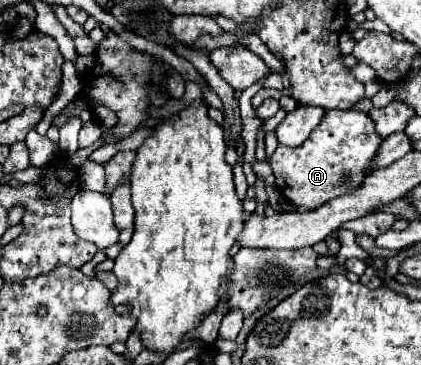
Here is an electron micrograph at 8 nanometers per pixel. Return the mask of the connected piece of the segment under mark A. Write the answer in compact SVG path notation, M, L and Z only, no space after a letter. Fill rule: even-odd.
M326 111L320 125L300 147L278 145L270 157L276 175L276 187L282 197L296 207L320 207L326 201L358 189L370 173L372 161L380 149L382 137L374 129L374 121L364 111Z

